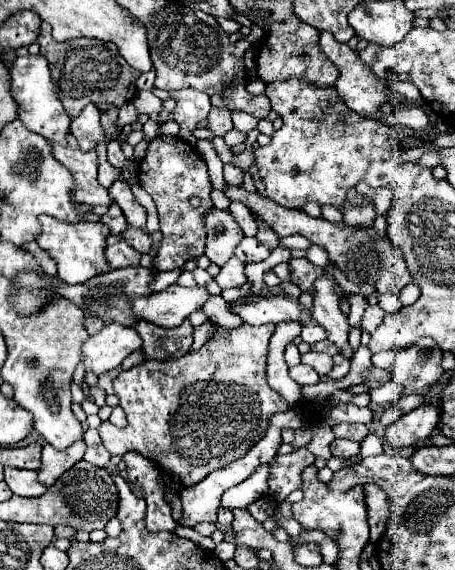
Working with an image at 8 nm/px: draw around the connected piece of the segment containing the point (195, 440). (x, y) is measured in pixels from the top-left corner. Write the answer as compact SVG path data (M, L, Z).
M241 325L237 329L219 329L213 341L199 351L185 353L173 361L143 361L129 371L121 371L113 389L119 397L119 405L127 415L125 427L115 427L109 421L101 423L99 435L105 449L111 455L123 455L133 449L155 461L165 473L179 477L183 487L191 487L201 477L207 477L213 469L227 465L229 461L245 455L253 443L257 443L269 425L269 419L287 409L287 403L265 381L267 345L273 335L273 325Z

